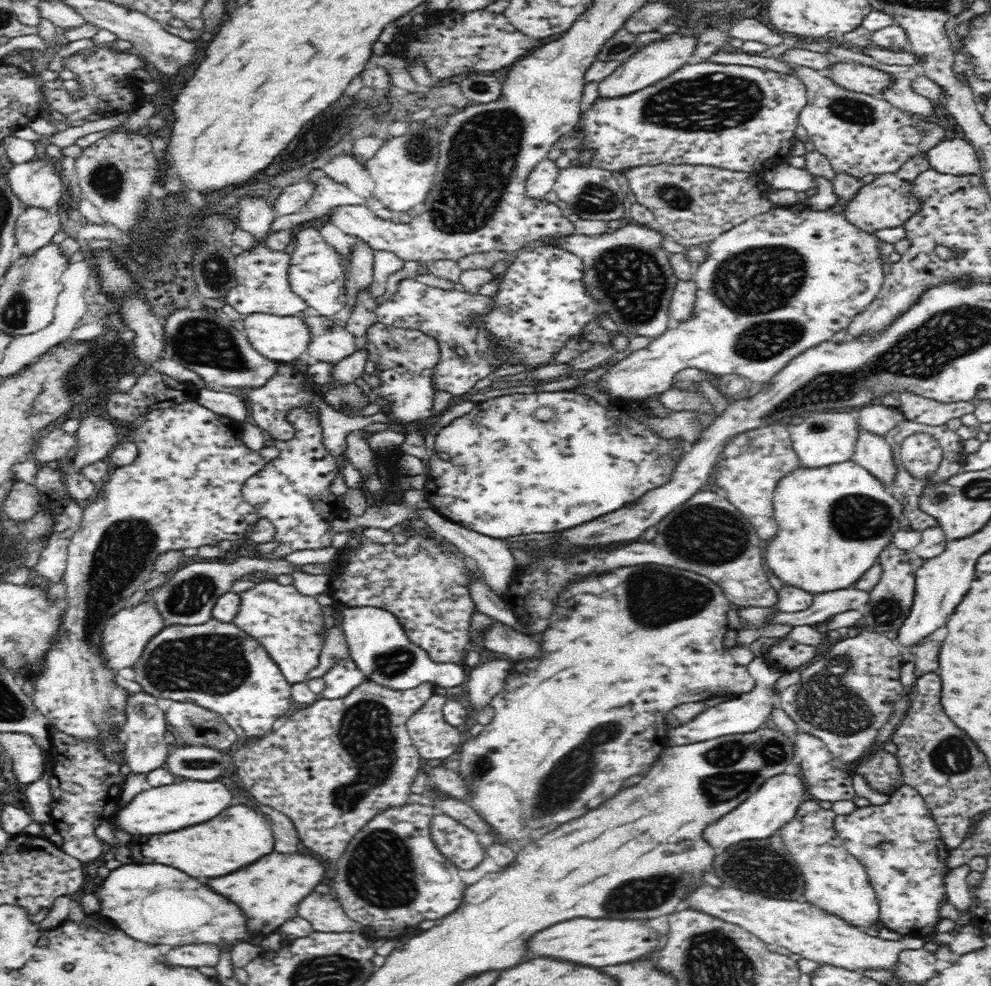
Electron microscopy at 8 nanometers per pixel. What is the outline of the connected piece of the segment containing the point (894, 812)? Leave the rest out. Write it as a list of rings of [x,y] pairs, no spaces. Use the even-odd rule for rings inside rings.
[[[900,786],[891,795],[888,803],[881,807],[856,807],[849,815],[836,815],[835,829],[846,850],[863,864],[878,899],[879,920],[884,926],[906,937],[917,939],[935,932],[934,928],[941,918],[938,908],[945,894],[945,879],[950,871],[945,862],[949,849],[940,836],[926,801],[916,790]]]

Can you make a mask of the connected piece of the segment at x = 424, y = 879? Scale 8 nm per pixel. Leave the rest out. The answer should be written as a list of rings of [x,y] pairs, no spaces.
[[[426,801],[400,806],[388,806],[380,810],[372,820],[368,820],[363,828],[354,835],[336,862],[334,872],[333,896],[340,903],[344,912],[361,926],[372,930],[400,931],[420,924],[422,920],[442,919],[454,912],[462,904],[465,894],[464,883],[460,877],[460,868],[452,864],[431,837],[431,822],[434,807]]]

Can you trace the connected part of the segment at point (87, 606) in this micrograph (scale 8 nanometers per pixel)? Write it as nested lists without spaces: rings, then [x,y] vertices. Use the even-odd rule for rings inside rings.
[[[197,400],[152,410],[144,418],[143,424],[133,434],[133,440],[138,442],[139,445],[139,453],[136,460],[133,460],[132,464],[113,468],[107,480],[98,486],[97,495],[88,502],[83,503],[84,513],[78,527],[72,534],[72,538],[70,538],[70,543],[67,547],[66,570],[64,570],[61,578],[64,581],[66,602],[64,612],[62,612],[61,624],[58,630],[56,630],[54,638],[50,640],[50,648],[44,652],[42,667],[34,678],[36,687],[32,697],[36,708],[42,711],[42,714],[47,718],[47,722],[51,726],[80,740],[88,740],[88,738],[96,738],[96,736],[102,738],[112,724],[121,728],[124,720],[126,720],[124,706],[126,706],[127,690],[114,682],[114,676],[116,676],[117,672],[108,669],[104,659],[100,659],[100,636],[104,626],[108,623],[108,620],[112,619],[112,616],[116,615],[116,612],[132,606],[130,602],[132,599],[130,598],[134,597],[140,591],[144,582],[150,578],[150,574],[155,570],[154,563],[158,556],[162,556],[166,552],[184,551],[188,548],[198,549],[200,546],[215,546],[223,540],[238,540],[244,536],[245,532],[248,532],[250,524],[260,518],[255,509],[243,498],[242,491],[244,482],[248,480],[248,477],[254,476],[256,472],[260,472],[260,468],[265,463],[258,455],[258,451],[252,450],[244,444],[244,441],[241,439],[241,423],[208,410]]]

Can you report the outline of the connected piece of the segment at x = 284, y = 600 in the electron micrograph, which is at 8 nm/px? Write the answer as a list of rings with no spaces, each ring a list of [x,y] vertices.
[[[263,580],[239,595],[241,603],[234,624],[262,644],[291,685],[305,682],[308,670],[318,666],[322,650],[320,636],[325,628],[322,606],[316,603],[313,596],[298,592],[294,585]]]

